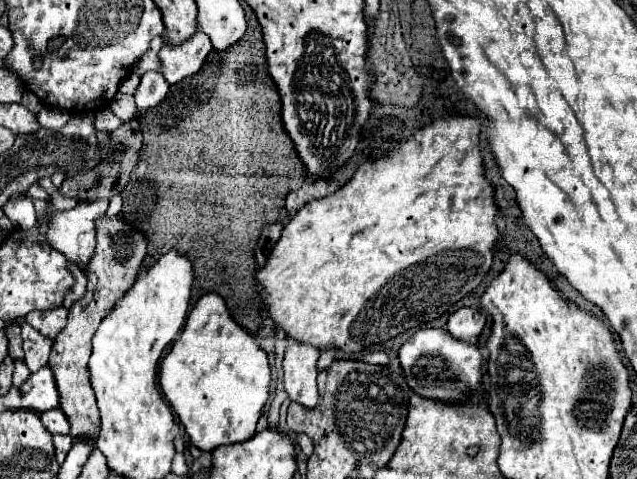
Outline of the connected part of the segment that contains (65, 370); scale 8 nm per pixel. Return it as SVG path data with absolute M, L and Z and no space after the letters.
M101 217L97 221L97 249L89 263L89 277L87 277L87 293L83 301L77 301L67 319L67 327L57 335L53 343L53 351L49 357L49 369L53 371L57 391L59 391L59 409L65 411L65 417L69 419L71 431L69 435L73 439L93 439L97 441L99 435L99 411L95 403L95 395L89 383L89 369L87 361L91 357L91 339L105 315L115 307L117 299L133 287L141 261L147 255L147 239L135 231L129 223L125 223L121 217L107 219Z

